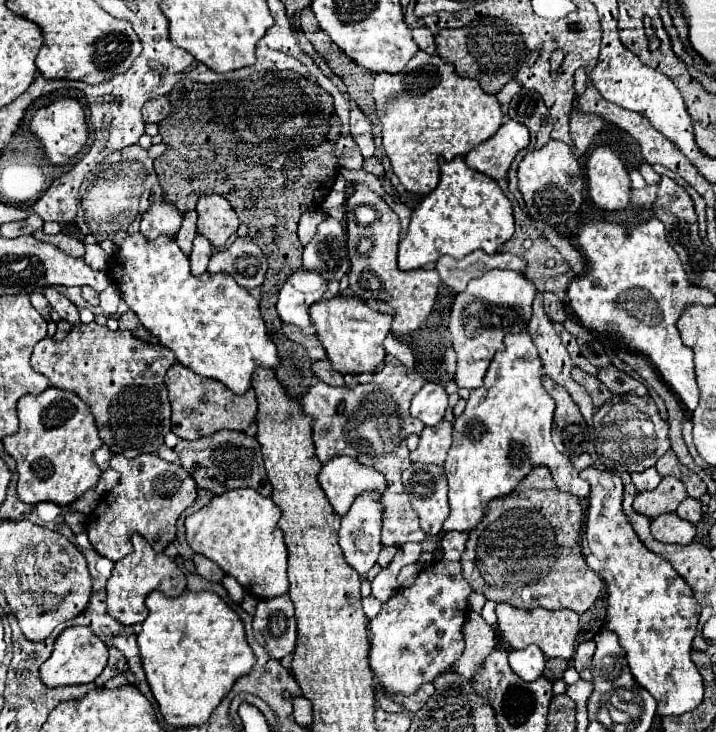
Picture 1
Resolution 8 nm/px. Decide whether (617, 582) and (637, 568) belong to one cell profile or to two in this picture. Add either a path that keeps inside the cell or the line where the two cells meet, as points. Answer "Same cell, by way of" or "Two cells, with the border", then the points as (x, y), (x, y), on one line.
Same cell, by way of (627, 579)

